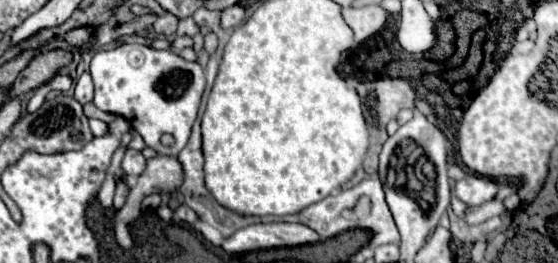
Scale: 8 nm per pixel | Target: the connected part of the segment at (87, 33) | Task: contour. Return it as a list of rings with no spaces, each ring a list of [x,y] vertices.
[[[75,29],[67,35],[67,41],[73,45],[87,45],[91,41],[91,29]]]

